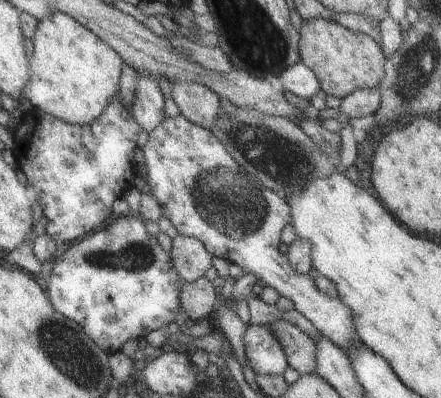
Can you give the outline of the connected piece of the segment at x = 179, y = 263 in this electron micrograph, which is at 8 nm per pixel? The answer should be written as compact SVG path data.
M178 234L172 241L171 263L182 282L194 282L205 276L212 267L212 258L194 237Z

